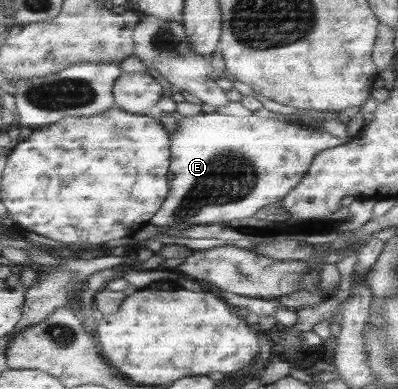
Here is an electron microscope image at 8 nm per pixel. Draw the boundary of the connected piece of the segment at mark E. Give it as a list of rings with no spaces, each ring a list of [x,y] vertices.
[[[200,112],[178,121],[175,134],[171,134],[175,178],[171,180],[171,192],[161,206],[161,212],[157,212],[157,216],[151,220],[155,227],[189,230],[194,226],[251,219],[268,204],[283,201],[305,179],[309,166],[316,160],[319,152],[343,144],[338,137],[318,127],[295,125],[287,118],[279,120],[279,116],[263,114],[265,113],[252,112],[250,115],[238,117]]]

